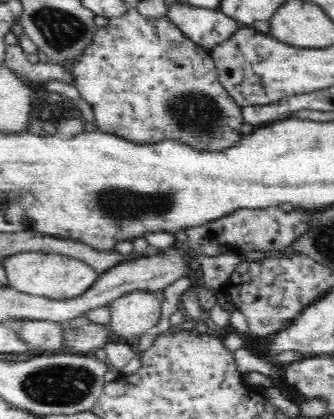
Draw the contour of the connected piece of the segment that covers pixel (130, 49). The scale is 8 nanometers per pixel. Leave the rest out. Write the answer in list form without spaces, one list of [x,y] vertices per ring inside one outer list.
[[[131,4],[128,12],[121,17],[112,17],[106,28],[98,28],[79,60],[74,58],[72,62],[64,64],[64,67],[69,68],[76,77],[75,87],[80,91],[80,98],[86,100],[92,107],[92,112],[96,117],[95,121],[98,123],[97,129],[100,131],[112,133],[120,136],[121,139],[126,139],[136,144],[157,144],[156,142],[162,142],[162,140],[176,140],[178,143],[185,143],[194,149],[202,149],[202,151],[225,150],[226,148],[237,146],[239,140],[243,138],[243,134],[240,132],[240,128],[245,123],[241,114],[242,107],[233,100],[228,90],[220,83],[217,68],[210,51],[206,47],[192,42],[183,33],[183,30],[180,30],[180,27],[176,26],[168,18],[152,19],[151,17],[142,16],[136,10],[135,4]]]

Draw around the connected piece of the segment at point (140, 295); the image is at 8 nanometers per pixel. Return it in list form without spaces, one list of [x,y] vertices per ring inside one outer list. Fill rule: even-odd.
[[[132,291],[110,303],[108,327],[112,340],[132,343],[156,326],[162,314],[162,300],[154,292]]]

